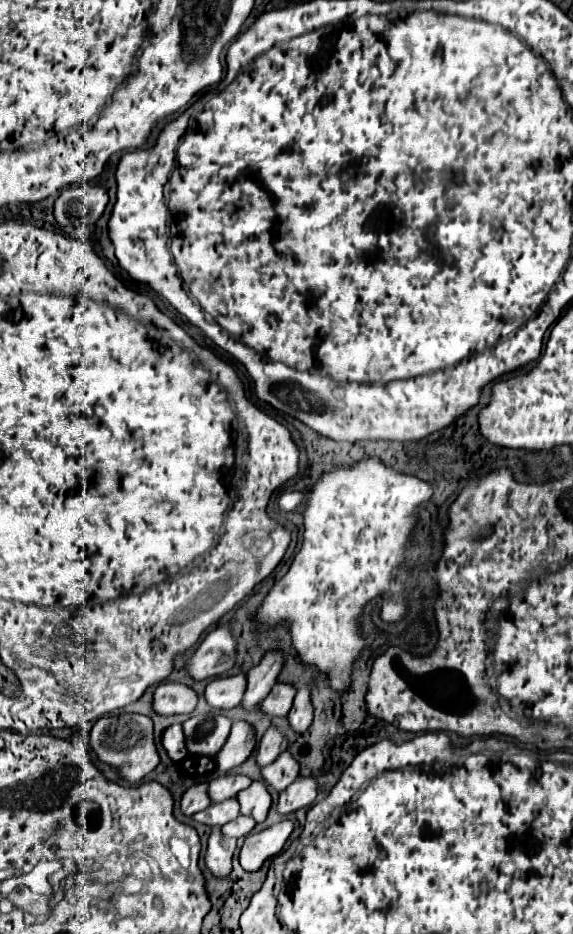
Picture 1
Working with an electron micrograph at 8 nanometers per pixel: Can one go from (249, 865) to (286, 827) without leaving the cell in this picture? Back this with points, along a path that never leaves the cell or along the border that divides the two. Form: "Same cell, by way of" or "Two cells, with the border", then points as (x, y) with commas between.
Same cell, by way of (267, 842)

